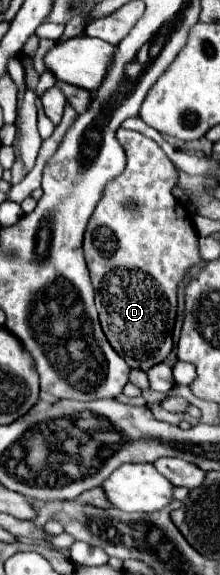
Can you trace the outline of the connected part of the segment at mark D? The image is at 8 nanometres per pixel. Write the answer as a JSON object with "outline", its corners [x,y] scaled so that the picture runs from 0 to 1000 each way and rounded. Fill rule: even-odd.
{"outline":[[[536,223],[527,237],[573,264],[582,285],[573,296],[482,323],[400,386],[382,407],[382,445],[436,504],[436,536],[455,546],[464,574],[491,595],[582,630],[591,640],[673,647],[691,637],[745,630],[782,612],[809,497],[864,473],[864,466],[927,452],[909,445],[900,407],[882,400],[873,376],[855,362],[782,341],[782,323],[809,313],[809,292],[700,243],[564,223]]]}

